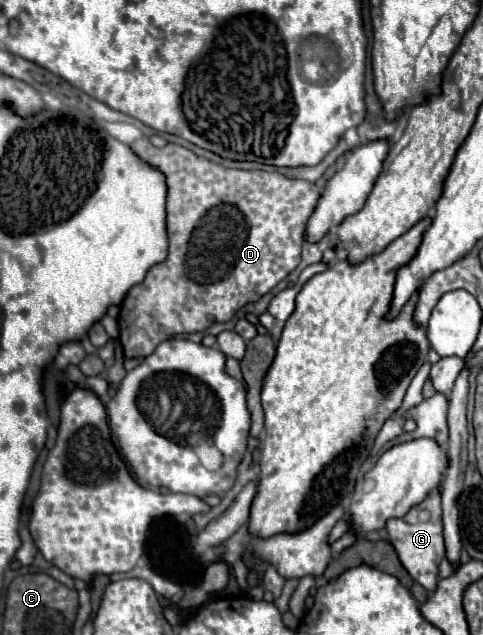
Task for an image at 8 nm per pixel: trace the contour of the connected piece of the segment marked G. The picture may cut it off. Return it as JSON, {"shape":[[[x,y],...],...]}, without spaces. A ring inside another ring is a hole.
{"shape":[[[433,491],[427,495],[427,499],[413,507],[405,517],[403,525],[397,527],[395,523],[387,523],[389,539],[403,563],[403,567],[409,571],[409,575],[423,585],[427,591],[437,589],[439,581],[439,563],[445,557],[445,545],[443,545],[443,523],[441,523],[441,495]]]}

